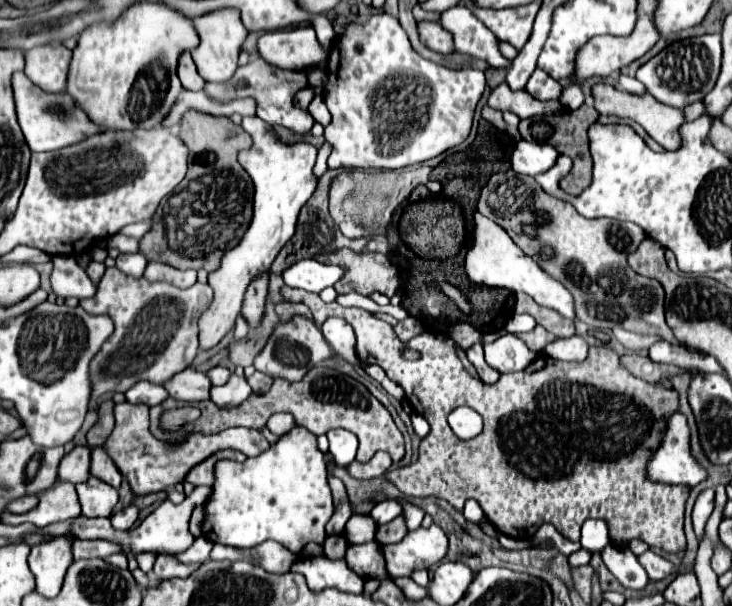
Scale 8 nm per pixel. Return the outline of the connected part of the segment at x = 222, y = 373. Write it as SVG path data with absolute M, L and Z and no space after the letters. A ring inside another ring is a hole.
M213 367L211 371L207 371L207 375L213 385L225 385L231 377L231 371L227 367Z

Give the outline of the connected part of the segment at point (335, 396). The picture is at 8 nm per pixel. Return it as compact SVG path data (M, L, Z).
M313 367L303 381L299 383L289 383L289 381L279 381L275 379L273 387L265 393L265 395L251 395L247 401L243 401L243 405L239 407L217 407L213 401L199 401L193 403L193 407L197 407L201 411L201 417L193 423L185 423L181 429L177 431L165 431L161 427L161 415L165 411L177 409L177 407L185 407L187 403L181 403L177 399L167 399L157 407L151 407L151 433L161 439L161 441L181 441L183 437L187 437L187 433L217 433L229 427L251 427L261 431L267 425L267 419L275 413L293 413L295 423L301 427L307 427L311 433L315 435L323 435L329 429L347 429L351 433L357 435L359 439L359 451L357 451L357 461L359 463L367 463L377 451L387 451L393 457L393 463L399 463L405 455L405 439L401 435L401 431L397 429L397 425L393 423L389 411L385 409L383 403L379 403L365 385L361 385L359 381L355 381L349 375L343 375L335 369L329 367Z

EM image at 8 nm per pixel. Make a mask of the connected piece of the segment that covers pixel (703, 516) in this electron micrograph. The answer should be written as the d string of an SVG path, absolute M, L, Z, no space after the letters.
M705 489L697 497L697 503L693 507L693 527L695 527L695 535L699 541L705 537L705 525L707 525L711 511L713 511L713 495L715 495L713 489Z

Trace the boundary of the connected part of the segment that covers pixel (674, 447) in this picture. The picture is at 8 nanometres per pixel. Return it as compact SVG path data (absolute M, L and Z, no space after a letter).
M675 413L667 427L663 445L653 453L649 465L649 477L653 481L669 485L699 485L709 479L705 467L691 453L691 431L685 415Z

